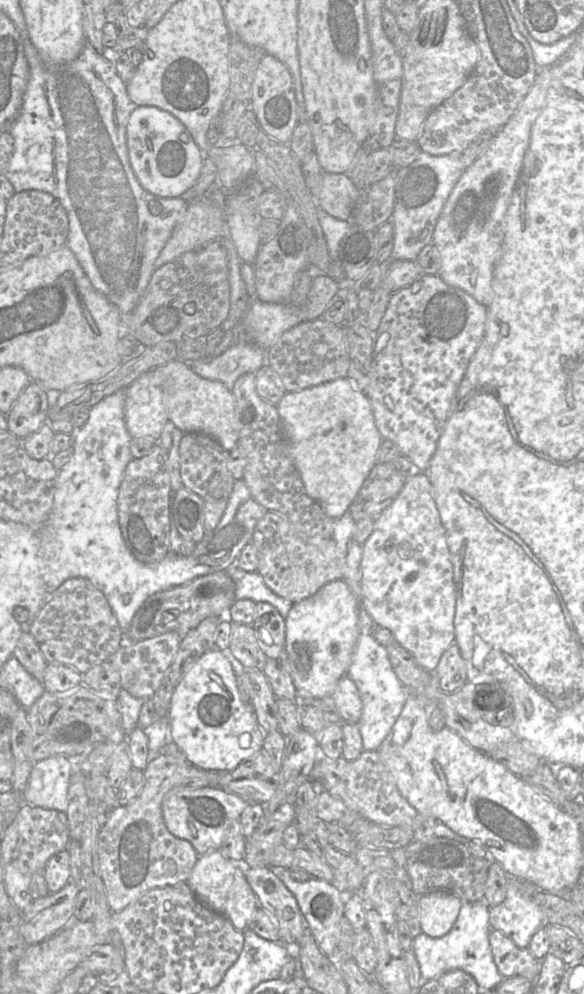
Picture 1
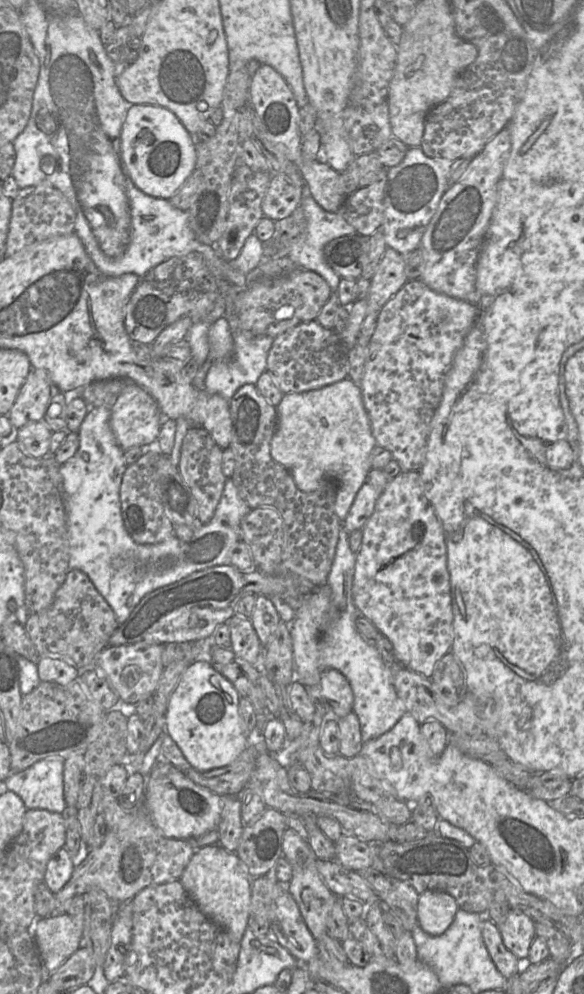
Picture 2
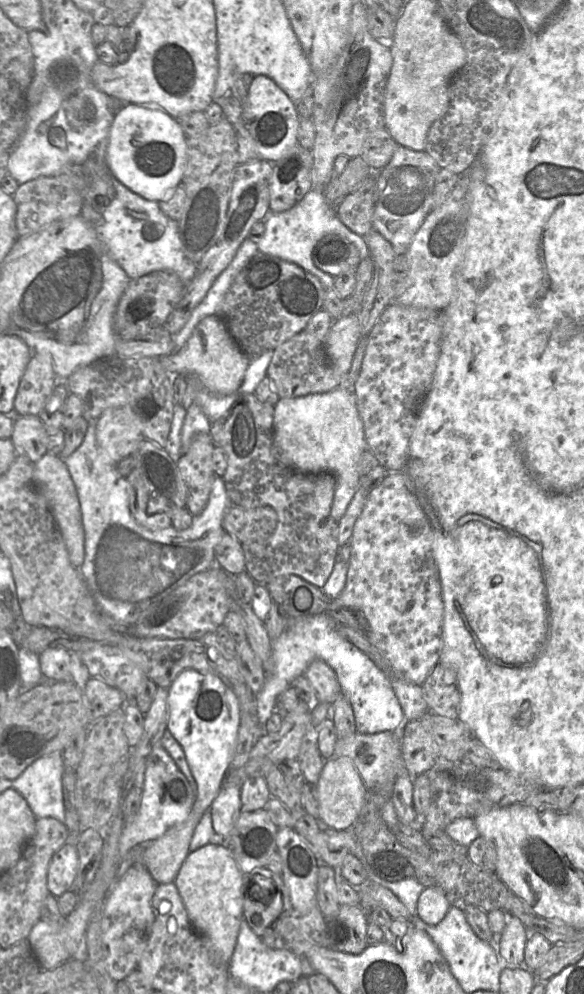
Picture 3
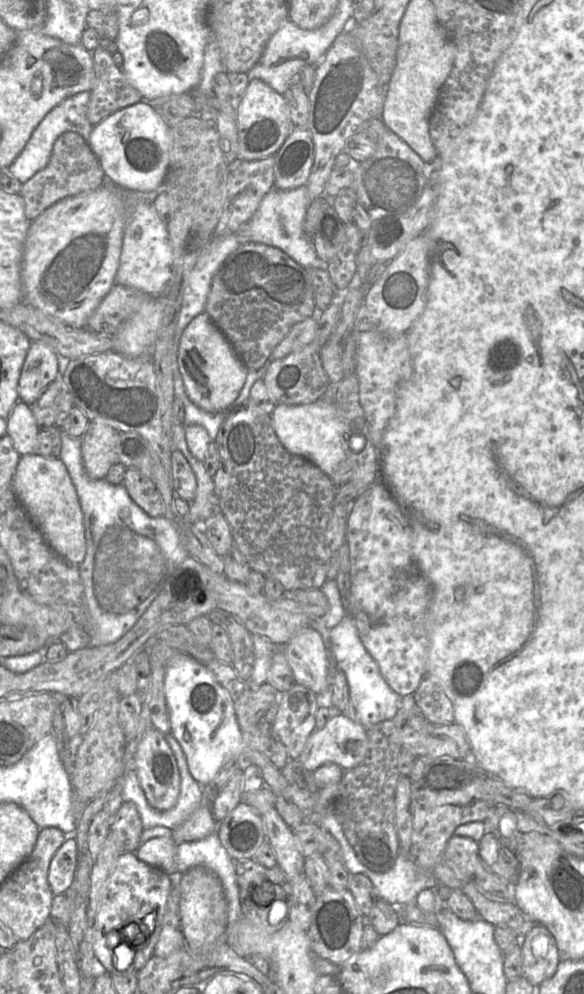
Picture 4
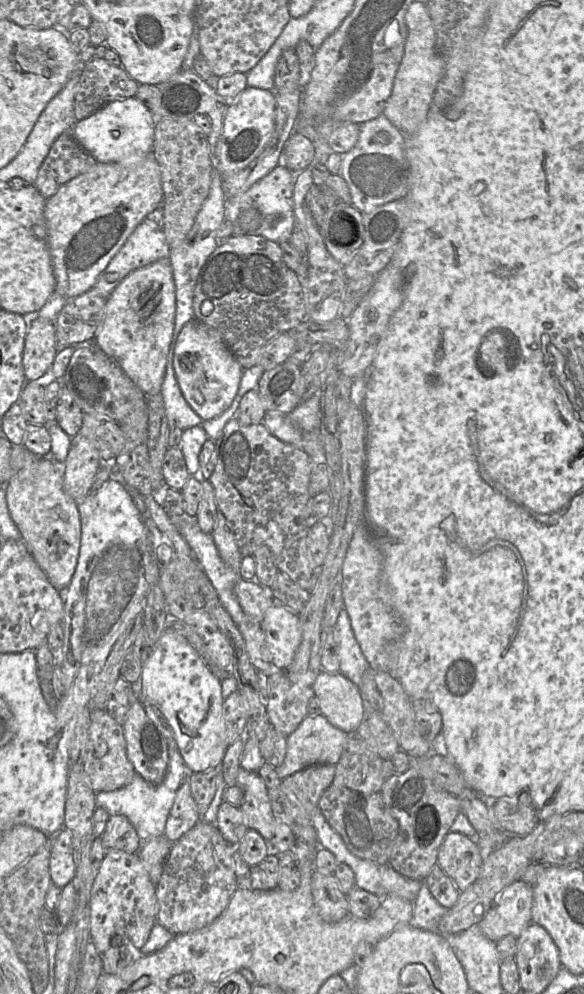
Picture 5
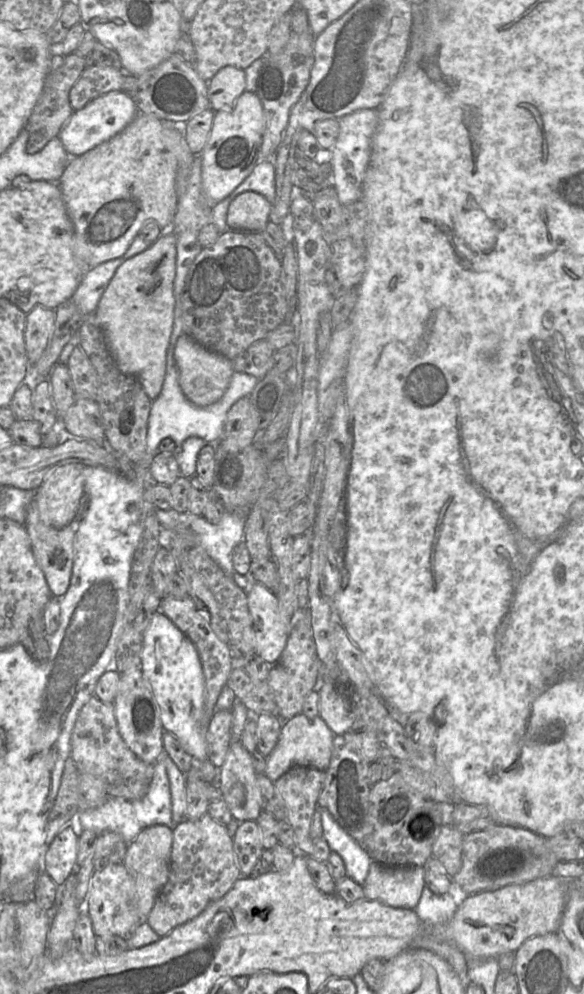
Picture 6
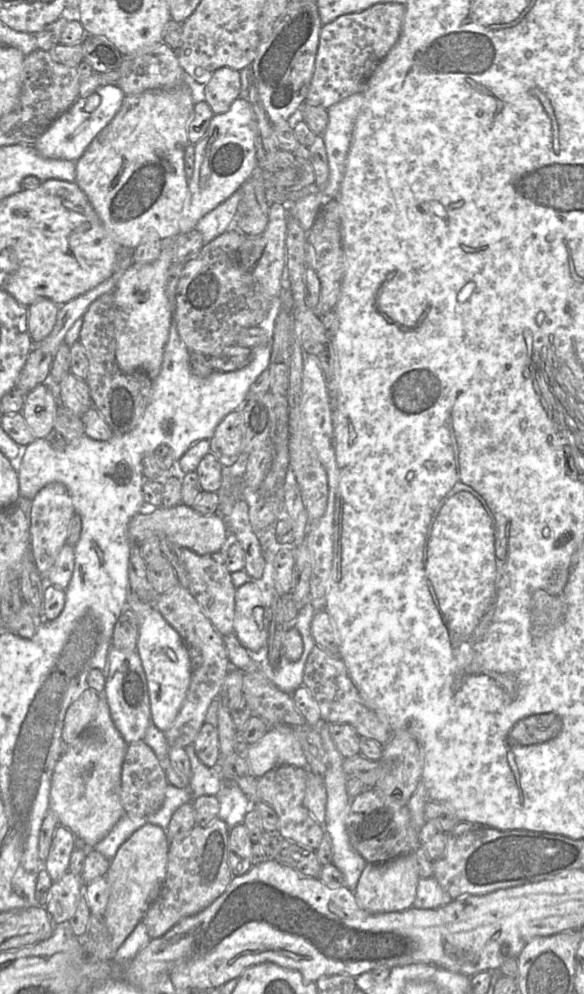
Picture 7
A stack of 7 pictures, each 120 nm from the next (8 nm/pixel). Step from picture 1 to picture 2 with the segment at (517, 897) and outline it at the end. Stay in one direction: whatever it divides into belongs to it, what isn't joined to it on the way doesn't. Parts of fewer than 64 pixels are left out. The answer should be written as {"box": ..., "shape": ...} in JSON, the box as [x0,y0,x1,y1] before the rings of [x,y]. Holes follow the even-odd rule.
{"box":[498,909,536,964],"shape":[[[510,909],[498,929],[505,947],[525,964],[532,941],[536,937],[535,921],[522,912]]]}

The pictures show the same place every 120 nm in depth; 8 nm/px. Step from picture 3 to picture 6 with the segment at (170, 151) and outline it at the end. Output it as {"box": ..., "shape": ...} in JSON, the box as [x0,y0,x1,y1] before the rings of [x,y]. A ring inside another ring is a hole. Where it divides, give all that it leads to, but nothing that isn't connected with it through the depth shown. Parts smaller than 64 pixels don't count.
{"box":[58,91,138,157],"shape":[[[111,91],[93,99],[84,108],[74,111],[58,137],[66,152],[71,157],[77,157],[117,135],[138,113],[136,103],[128,94]]]}

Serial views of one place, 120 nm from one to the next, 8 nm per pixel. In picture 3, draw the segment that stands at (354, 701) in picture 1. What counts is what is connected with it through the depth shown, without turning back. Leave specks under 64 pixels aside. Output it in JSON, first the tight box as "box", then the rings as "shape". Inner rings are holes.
{"box":[303,660,342,705],"shape":[[[323,660],[312,661],[303,674],[309,681],[319,702],[332,705],[342,694],[342,689],[333,669]]]}

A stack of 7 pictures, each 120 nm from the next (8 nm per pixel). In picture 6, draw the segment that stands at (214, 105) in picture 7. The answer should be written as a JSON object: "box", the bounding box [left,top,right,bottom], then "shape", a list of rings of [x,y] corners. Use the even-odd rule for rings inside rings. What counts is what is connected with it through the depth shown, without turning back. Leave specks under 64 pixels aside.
{"box":[207,66,246,111],"shape":[[[225,66],[207,81],[208,97],[211,109],[220,111],[231,108],[244,92],[246,78],[244,70]]]}

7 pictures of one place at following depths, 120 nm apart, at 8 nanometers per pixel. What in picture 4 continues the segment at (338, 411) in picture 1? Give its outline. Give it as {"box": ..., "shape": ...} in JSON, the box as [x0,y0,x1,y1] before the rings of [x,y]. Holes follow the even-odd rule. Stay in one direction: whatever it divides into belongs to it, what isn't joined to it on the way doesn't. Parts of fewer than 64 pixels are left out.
{"box":[270,398,346,477],"shape":[[[319,398],[303,405],[276,405],[270,416],[275,434],[287,451],[307,459],[329,477],[346,458],[343,423],[334,400]]]}

